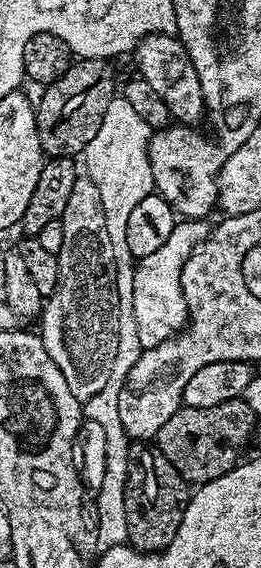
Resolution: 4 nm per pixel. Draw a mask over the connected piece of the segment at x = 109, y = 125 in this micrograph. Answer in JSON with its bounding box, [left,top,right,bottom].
[82,97,154,551]

